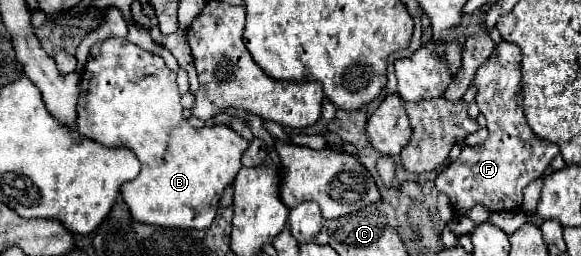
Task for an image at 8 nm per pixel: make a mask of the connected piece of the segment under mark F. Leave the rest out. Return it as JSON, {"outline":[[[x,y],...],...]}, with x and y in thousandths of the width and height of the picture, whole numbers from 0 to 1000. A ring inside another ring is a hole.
{"outline":[[[864,156],[847,219],[819,273],[816,289],[816,313],[812,328],[819,336],[819,406],[826,422],[826,438],[833,445],[836,477],[840,477],[840,547],[826,570],[795,570],[795,594],[792,609],[775,641],[768,648],[747,703],[747,727],[754,750],[764,750],[775,789],[778,789],[778,813],[785,828],[788,852],[799,852],[802,828],[819,805],[819,797],[830,797],[836,805],[843,828],[878,828],[878,820],[892,820],[898,805],[898,742],[916,711],[923,703],[926,688],[933,688],[933,672],[943,656],[943,641],[950,633],[950,617],[960,602],[960,570],[943,555],[943,547],[933,547],[926,539],[916,500],[909,492],[905,477],[905,453],[902,453],[902,414],[898,414],[898,203],[895,203],[895,180],[892,172],[881,172],[881,164],[871,164]]]}

